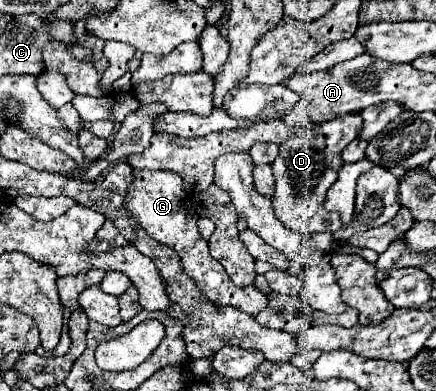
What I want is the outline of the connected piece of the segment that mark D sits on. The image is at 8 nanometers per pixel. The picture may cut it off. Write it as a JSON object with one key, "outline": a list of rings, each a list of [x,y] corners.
{"outline":[[[360,112],[344,114],[340,118],[332,118],[332,122],[316,124],[316,134],[310,138],[292,134],[292,138],[280,144],[280,154],[272,164],[276,178],[272,208],[276,218],[286,228],[302,234],[312,234],[312,232],[336,232],[342,226],[338,214],[332,214],[324,208],[324,196],[326,190],[336,182],[340,166],[344,164],[340,152],[357,138],[361,126]]]}

